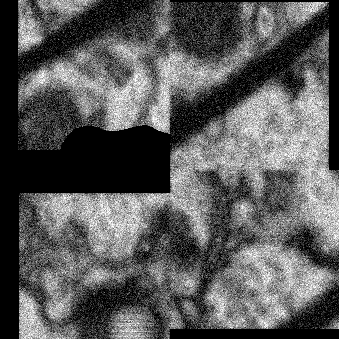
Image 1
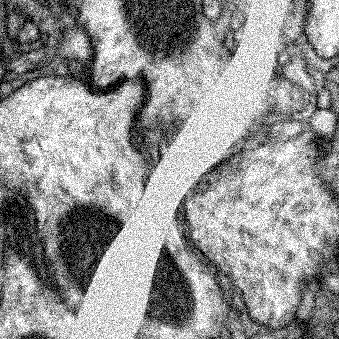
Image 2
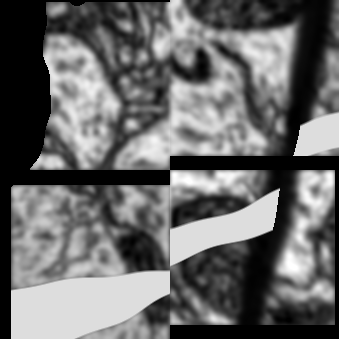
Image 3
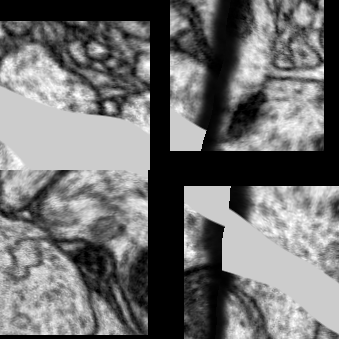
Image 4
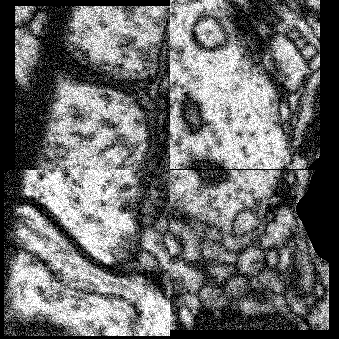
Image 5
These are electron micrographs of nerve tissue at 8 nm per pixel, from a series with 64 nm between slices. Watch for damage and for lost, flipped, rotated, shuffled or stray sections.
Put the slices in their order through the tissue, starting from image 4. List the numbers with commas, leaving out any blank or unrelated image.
4, 3, 2, 1, 5

